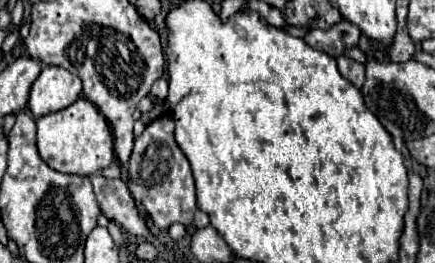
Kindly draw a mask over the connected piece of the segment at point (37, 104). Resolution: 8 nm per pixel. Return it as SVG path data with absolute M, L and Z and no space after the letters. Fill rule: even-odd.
M45 67L29 93L29 111L35 119L61 111L81 97L81 79L63 67Z

